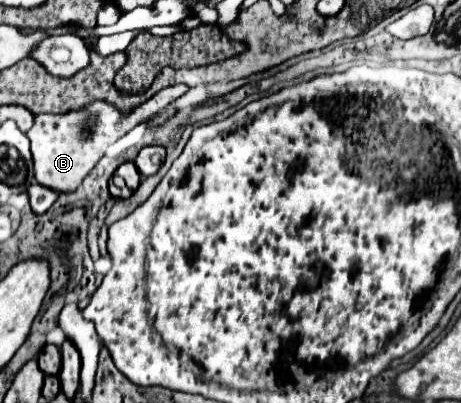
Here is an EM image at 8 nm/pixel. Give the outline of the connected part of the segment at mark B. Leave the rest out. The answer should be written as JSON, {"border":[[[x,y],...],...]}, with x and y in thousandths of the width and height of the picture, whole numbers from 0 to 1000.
{"border":[[[373,211],[338,236],[330,236],[321,251],[295,261],[278,280],[252,270],[252,261],[234,251],[200,251],[182,270],[161,270],[148,280],[91,280],[78,285],[69,320],[56,330],[69,355],[69,390],[74,390],[74,439],[87,459],[108,464],[130,479],[161,474],[178,444],[195,429],[195,419],[213,404],[213,395],[226,385],[239,355],[269,340],[291,310],[321,300],[338,275],[360,266],[369,251],[386,246],[408,226],[403,211]]]}

